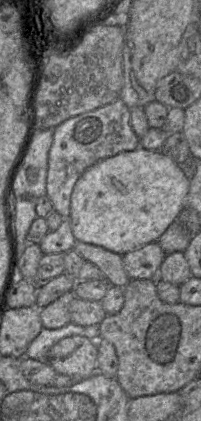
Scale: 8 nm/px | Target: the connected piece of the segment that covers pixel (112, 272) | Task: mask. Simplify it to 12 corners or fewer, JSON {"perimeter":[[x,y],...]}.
{"perimeter":[[76,240],[76,250],[95,264],[110,285],[130,281],[122,256]]}

